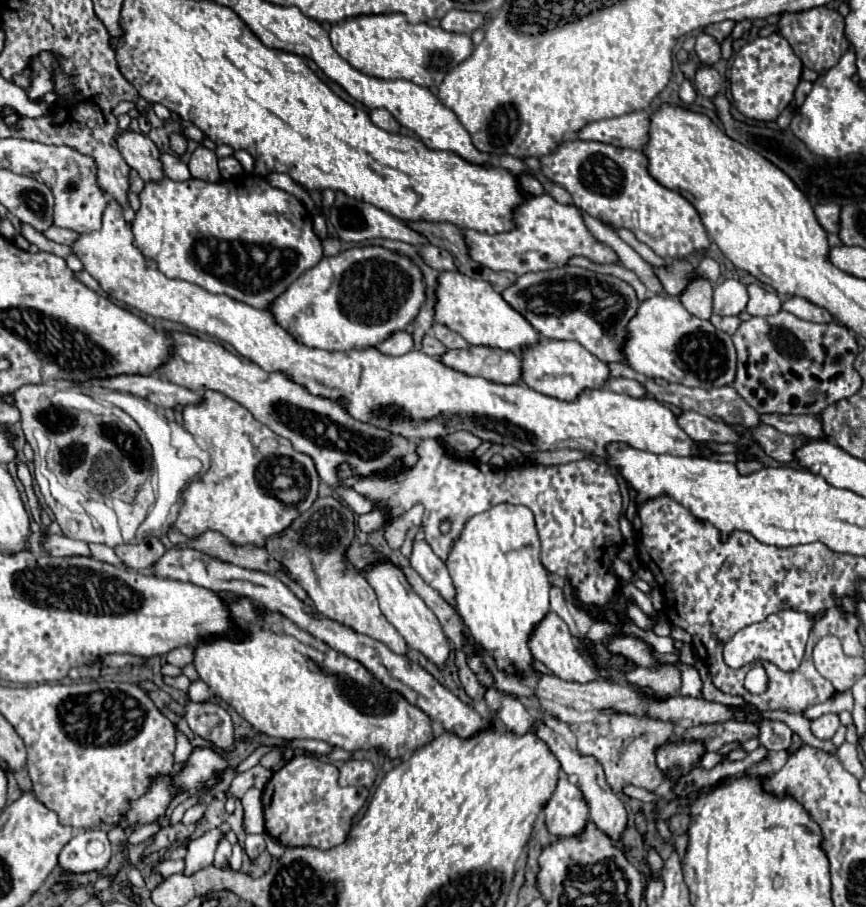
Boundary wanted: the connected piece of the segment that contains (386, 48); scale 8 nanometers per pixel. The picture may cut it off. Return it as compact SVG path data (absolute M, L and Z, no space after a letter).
M366 14L346 18L340 24L332 24L328 34L340 58L362 74L384 80L402 78L426 88L438 86L444 76L474 50L468 34L446 32L440 26L408 24L402 14Z

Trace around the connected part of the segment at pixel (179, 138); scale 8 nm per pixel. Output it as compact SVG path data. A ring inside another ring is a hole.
M174 132L170 134L170 148L176 154L184 154L186 152L186 136L182 132Z

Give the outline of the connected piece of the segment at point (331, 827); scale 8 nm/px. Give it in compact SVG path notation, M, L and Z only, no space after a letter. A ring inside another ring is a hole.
M294 756L280 770L276 770L262 790L266 832L282 846L314 846L330 850L346 842L352 828L352 818L368 800L368 790L340 788L338 768L314 756ZM272 784L272 798L270 798Z

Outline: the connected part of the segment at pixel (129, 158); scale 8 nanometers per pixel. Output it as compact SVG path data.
M126 130L126 132L116 134L114 142L116 142L116 148L120 150L122 158L126 160L126 164L130 168L134 168L144 182L164 178L162 164L158 160L160 152L148 136Z

